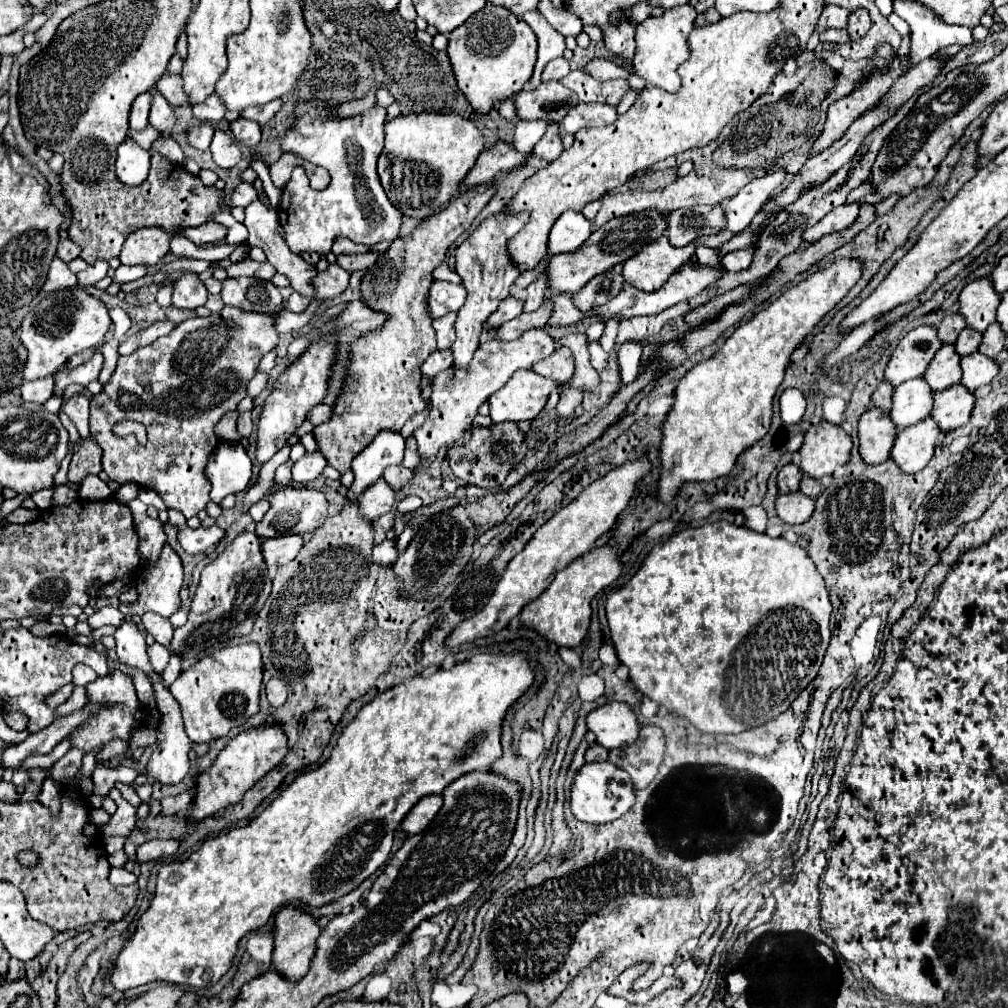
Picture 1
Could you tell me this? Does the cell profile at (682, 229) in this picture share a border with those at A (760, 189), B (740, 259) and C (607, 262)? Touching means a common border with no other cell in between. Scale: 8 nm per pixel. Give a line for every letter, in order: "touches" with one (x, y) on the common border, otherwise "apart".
A: touches (725, 216)
B: apart
C: touches (668, 224)

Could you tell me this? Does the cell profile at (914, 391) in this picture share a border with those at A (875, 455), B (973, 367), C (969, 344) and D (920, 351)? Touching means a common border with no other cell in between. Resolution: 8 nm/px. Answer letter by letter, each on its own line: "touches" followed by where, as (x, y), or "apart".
A: touches (893, 421)
B: apart
C: apart
D: touches (908, 379)

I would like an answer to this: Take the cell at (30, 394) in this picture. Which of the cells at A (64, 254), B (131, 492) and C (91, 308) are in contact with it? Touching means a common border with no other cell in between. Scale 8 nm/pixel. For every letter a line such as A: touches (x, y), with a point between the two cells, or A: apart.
A: apart
B: apart
C: touches (39, 378)

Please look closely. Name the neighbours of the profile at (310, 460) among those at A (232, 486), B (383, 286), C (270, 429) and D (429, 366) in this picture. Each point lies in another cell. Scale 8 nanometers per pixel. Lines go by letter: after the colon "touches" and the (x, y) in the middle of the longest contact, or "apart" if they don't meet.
A: apart
B: touches (323, 456)
C: apart
D: apart

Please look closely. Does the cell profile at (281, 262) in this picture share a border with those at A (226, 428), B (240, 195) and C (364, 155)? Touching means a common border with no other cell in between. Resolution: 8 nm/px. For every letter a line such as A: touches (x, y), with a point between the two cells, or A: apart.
A: apart
B: touches (251, 202)
C: touches (289, 246)

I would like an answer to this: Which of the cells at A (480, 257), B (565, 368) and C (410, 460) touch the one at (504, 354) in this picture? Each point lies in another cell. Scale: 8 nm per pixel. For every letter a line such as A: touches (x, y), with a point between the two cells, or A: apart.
A: touches (470, 359)
B: touches (545, 358)
C: touches (416, 451)

